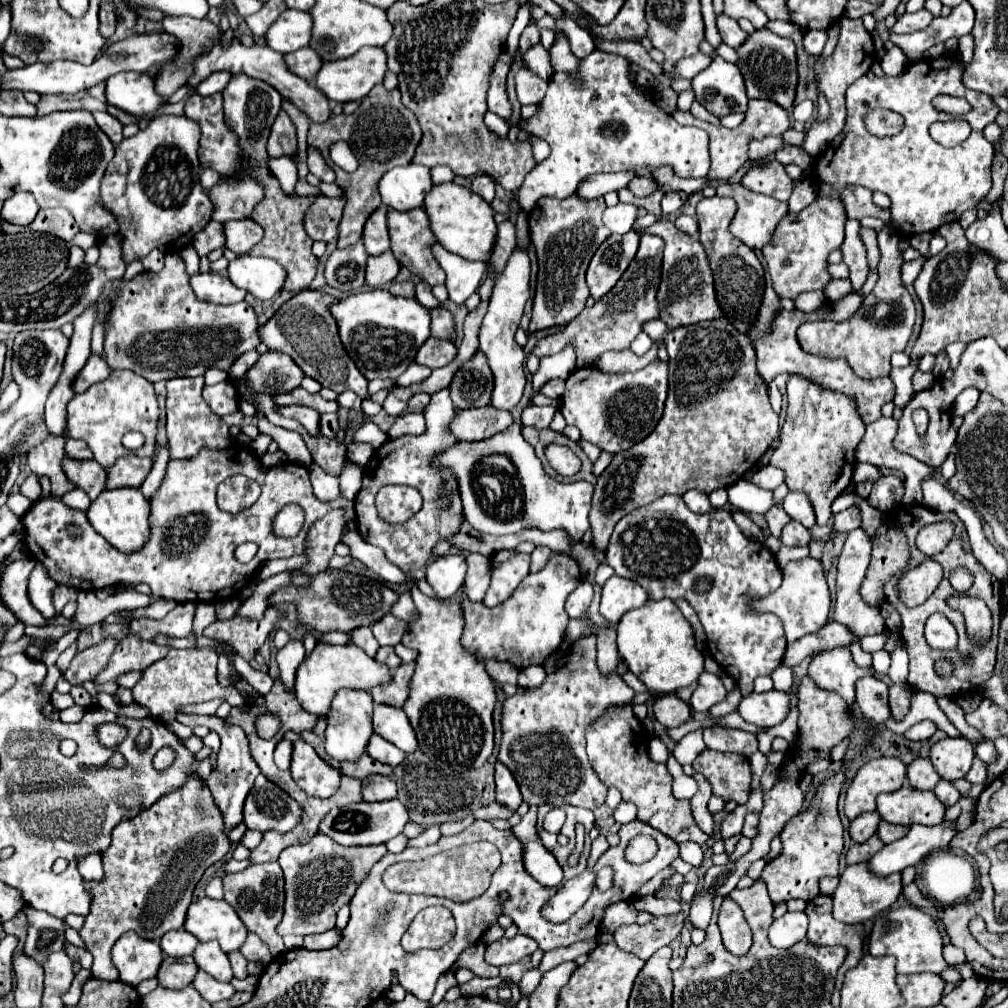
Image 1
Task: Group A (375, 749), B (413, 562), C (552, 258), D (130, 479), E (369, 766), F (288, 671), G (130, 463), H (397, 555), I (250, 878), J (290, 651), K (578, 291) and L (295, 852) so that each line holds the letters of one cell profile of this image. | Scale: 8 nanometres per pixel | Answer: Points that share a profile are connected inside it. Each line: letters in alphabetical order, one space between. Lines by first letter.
A
B H
C K
D G
E
F J
I
L

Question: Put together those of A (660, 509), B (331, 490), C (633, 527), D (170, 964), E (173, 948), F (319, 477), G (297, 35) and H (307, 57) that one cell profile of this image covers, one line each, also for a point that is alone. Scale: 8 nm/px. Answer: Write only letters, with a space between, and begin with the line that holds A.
A C
B F
D
E
G
H

